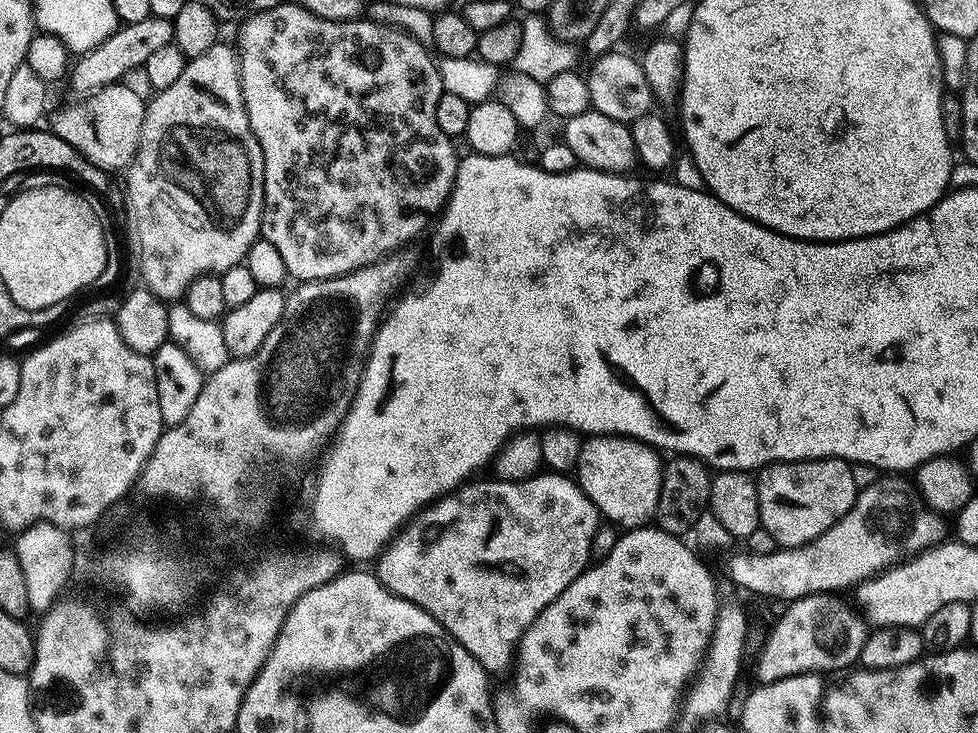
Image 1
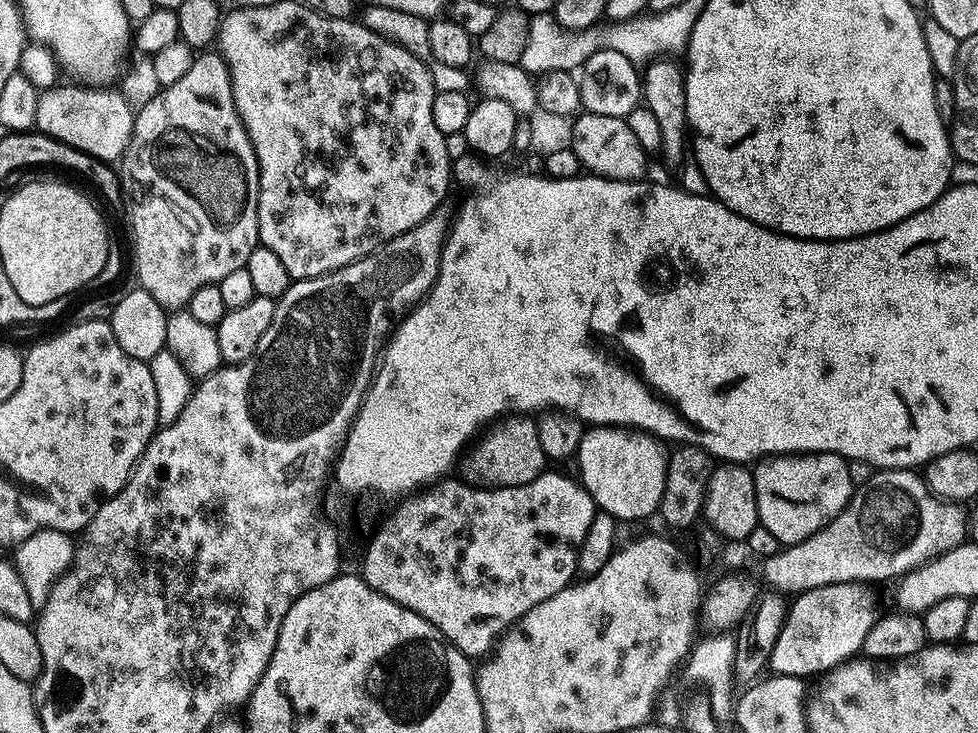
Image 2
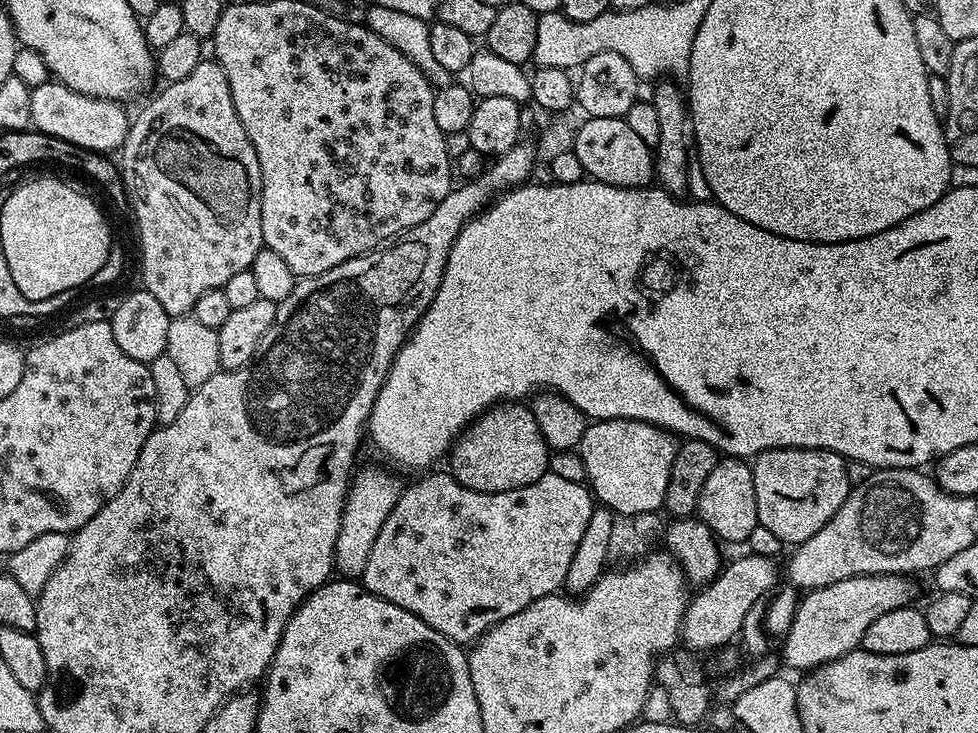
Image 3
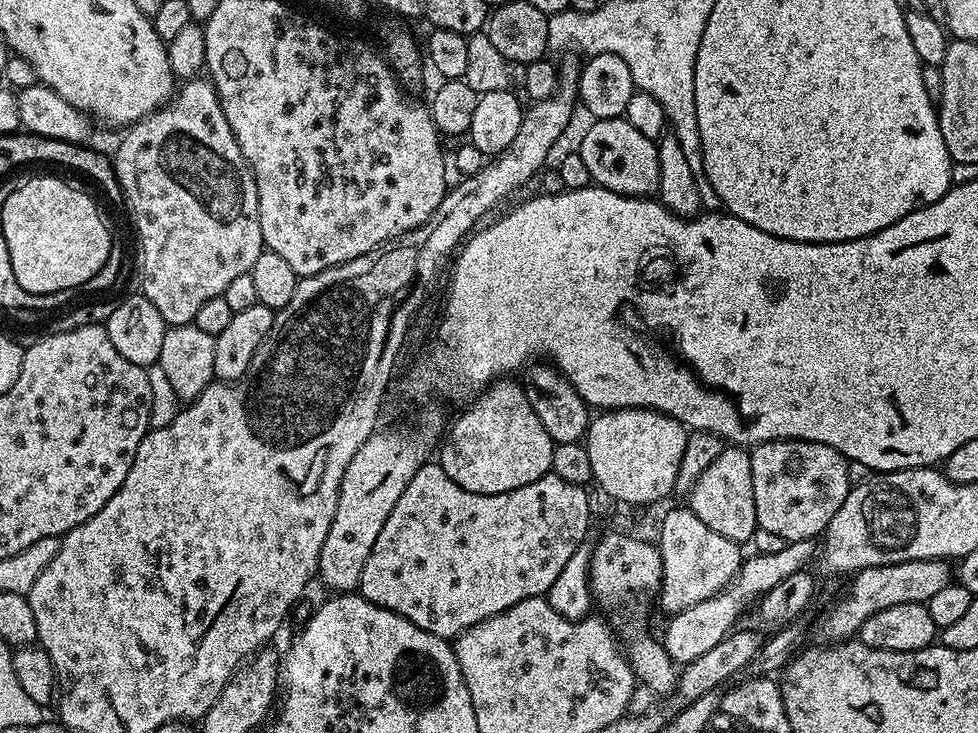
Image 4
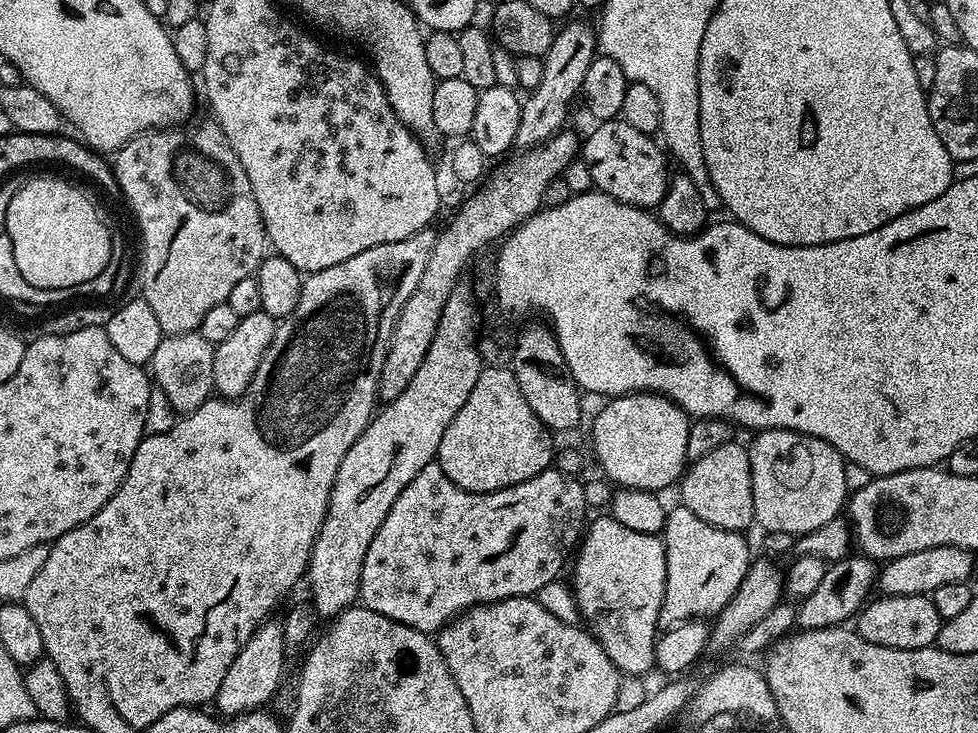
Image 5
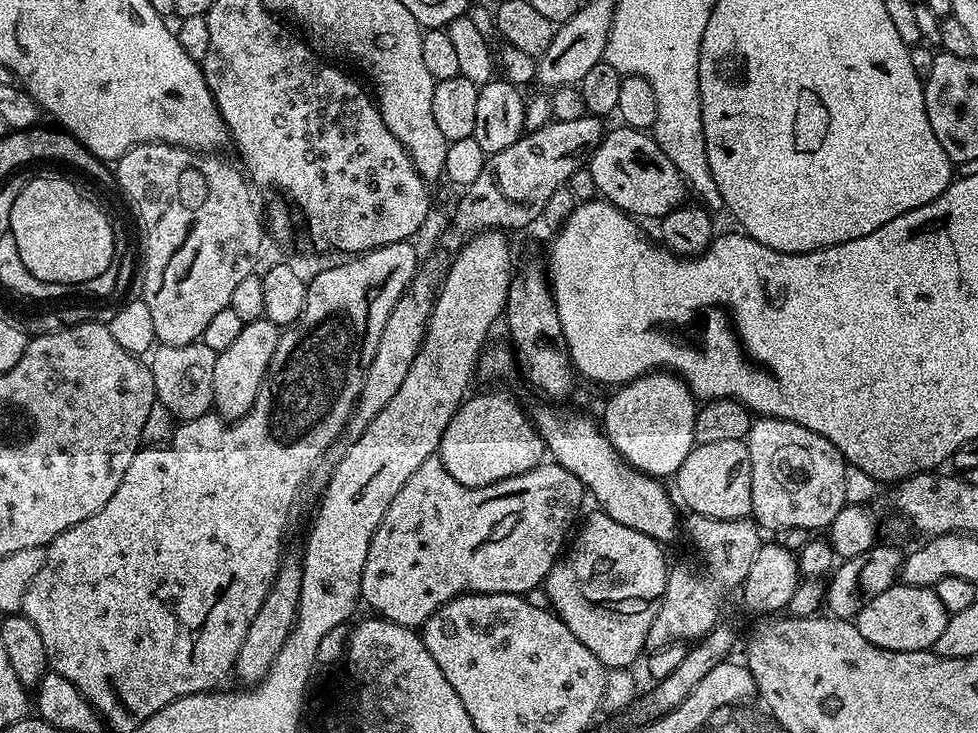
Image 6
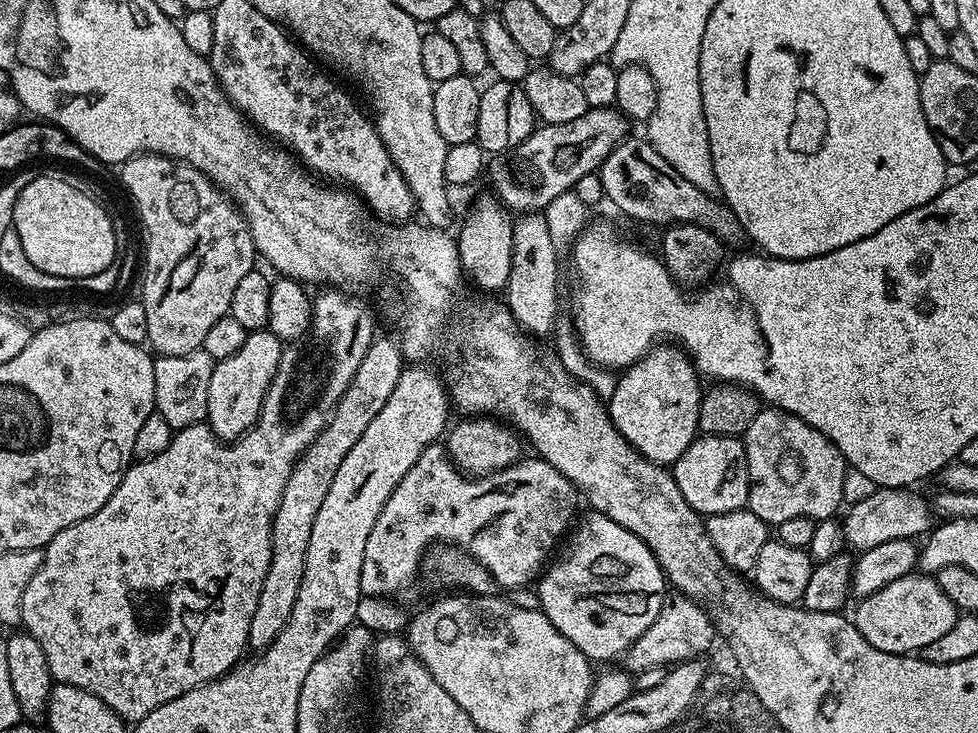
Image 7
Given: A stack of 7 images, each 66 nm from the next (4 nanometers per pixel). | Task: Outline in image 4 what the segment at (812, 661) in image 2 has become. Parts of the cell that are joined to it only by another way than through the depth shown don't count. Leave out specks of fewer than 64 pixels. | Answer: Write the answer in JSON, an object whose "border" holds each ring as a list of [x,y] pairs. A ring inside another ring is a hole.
{"border":[[[915,560],[914,562],[894,562],[890,566],[870,566],[869,568],[863,568],[861,572],[855,573],[851,577],[852,585],[845,590],[844,596],[840,596],[832,605],[829,606],[828,612],[824,612],[816,620],[816,636],[817,641],[820,642],[843,642],[846,640],[851,640],[857,635],[862,626],[862,622],[866,622],[866,618],[870,618],[870,614],[878,614],[878,610],[887,610],[890,606],[902,606],[902,602],[914,602],[915,604],[927,604],[928,599],[934,595],[935,592],[941,591],[942,586],[953,583],[954,580],[954,568],[951,563],[947,560]]]}

